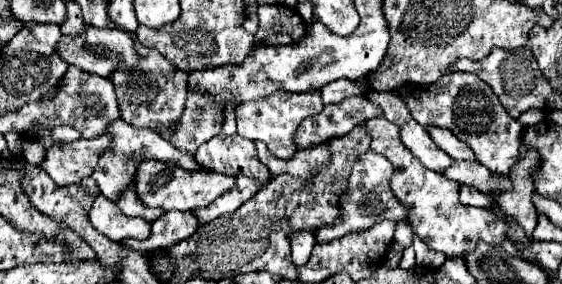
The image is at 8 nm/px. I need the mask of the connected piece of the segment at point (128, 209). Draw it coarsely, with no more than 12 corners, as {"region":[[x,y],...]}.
{"region":[[135,180],[117,206],[127,216],[155,222],[165,210],[149,208],[137,198]]}

